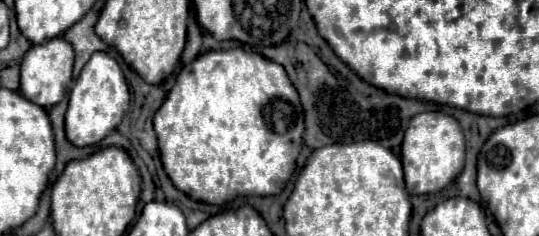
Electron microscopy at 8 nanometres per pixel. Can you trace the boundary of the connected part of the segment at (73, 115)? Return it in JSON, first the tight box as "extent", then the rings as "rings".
{"extent":[66,52,130,146],"rings":[[[96,52],[90,56],[82,68],[66,110],[66,138],[74,146],[90,146],[104,140],[122,122],[130,106],[130,90],[118,62],[106,52]]]}

